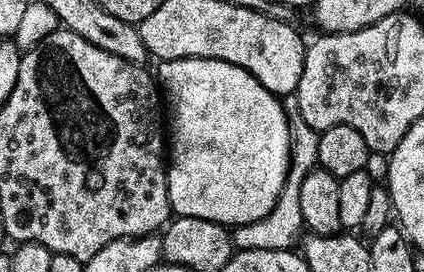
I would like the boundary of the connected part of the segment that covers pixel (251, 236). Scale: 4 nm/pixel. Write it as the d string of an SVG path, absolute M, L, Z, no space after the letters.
M293 93L285 94L281 98L282 109L286 115L286 121L289 124L290 135L290 167L286 172L285 185L281 189L281 193L278 196L277 203L274 204L272 211L268 216L262 217L260 220L253 221L251 224L237 226L231 232L231 241L235 245L237 250L280 250L290 249L299 240L301 233L304 229L303 216L300 210L300 186L304 181L305 175L308 175L318 163L318 145L319 145L319 132L314 129L310 124L305 123L304 117L300 112L300 103L298 95Z

